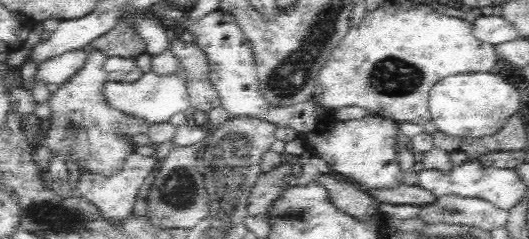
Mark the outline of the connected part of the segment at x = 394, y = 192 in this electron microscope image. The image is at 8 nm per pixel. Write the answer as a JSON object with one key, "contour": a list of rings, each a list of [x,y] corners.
{"contour":[[[405,183],[391,190],[371,189],[371,192],[377,202],[388,203],[389,205],[417,205],[421,208],[429,208],[437,202],[437,197],[428,190]]]}

